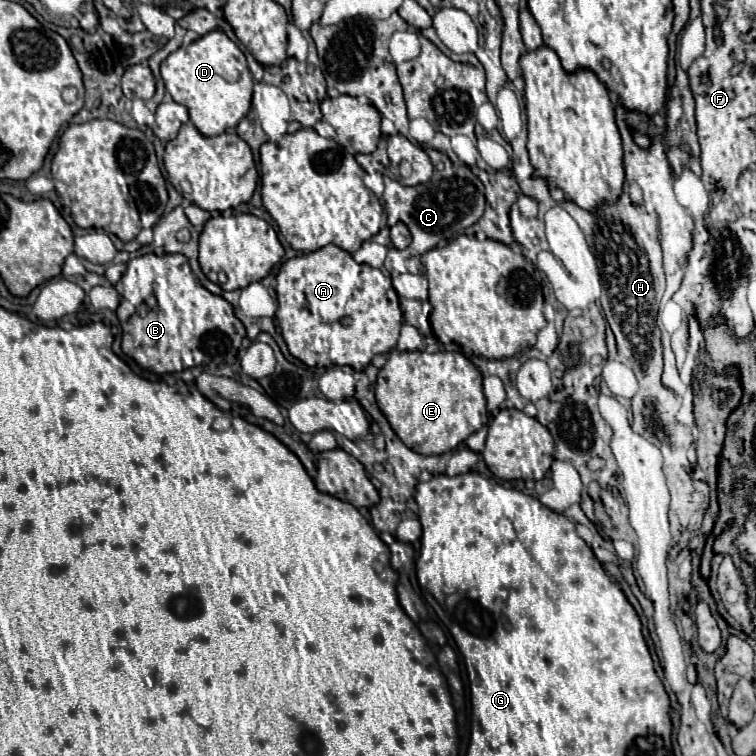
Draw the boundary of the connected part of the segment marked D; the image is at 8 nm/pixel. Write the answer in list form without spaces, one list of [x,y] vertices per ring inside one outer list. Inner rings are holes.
[[[220,30],[208,32],[206,36],[194,40],[192,44],[188,44],[186,48],[178,48],[176,52],[172,52],[162,62],[162,78],[164,78],[168,94],[174,98],[174,102],[188,108],[190,120],[194,122],[194,126],[204,136],[218,136],[218,134],[226,132],[228,128],[234,128],[250,110],[254,78],[248,70],[248,64],[246,64],[246,58],[244,58],[242,50]]]

